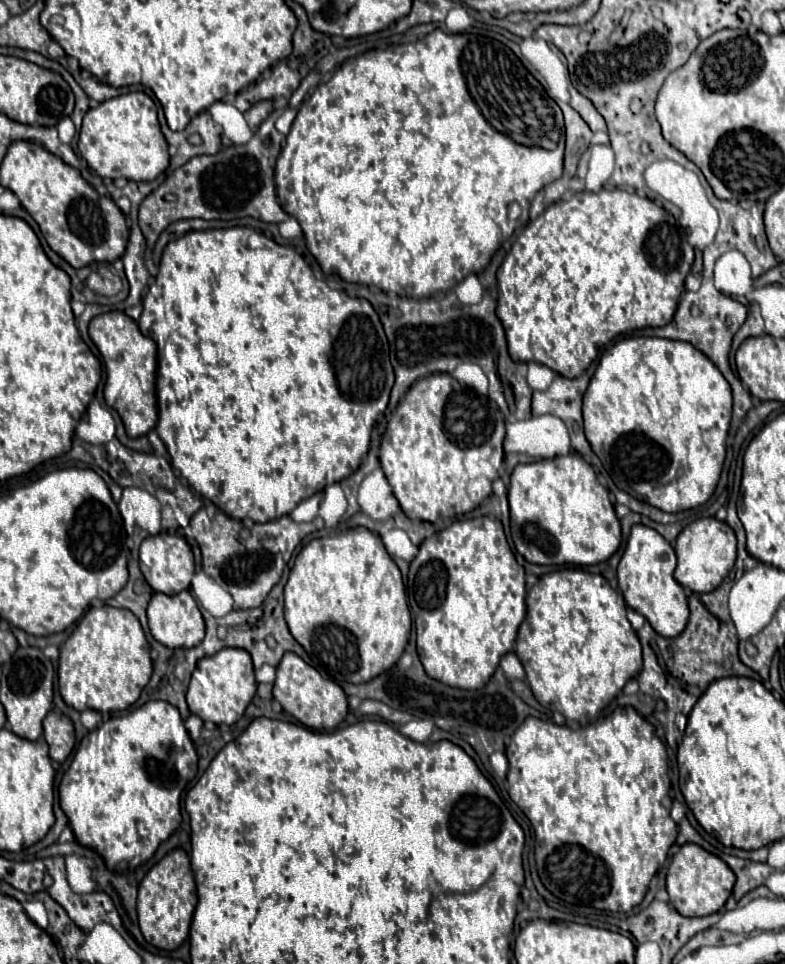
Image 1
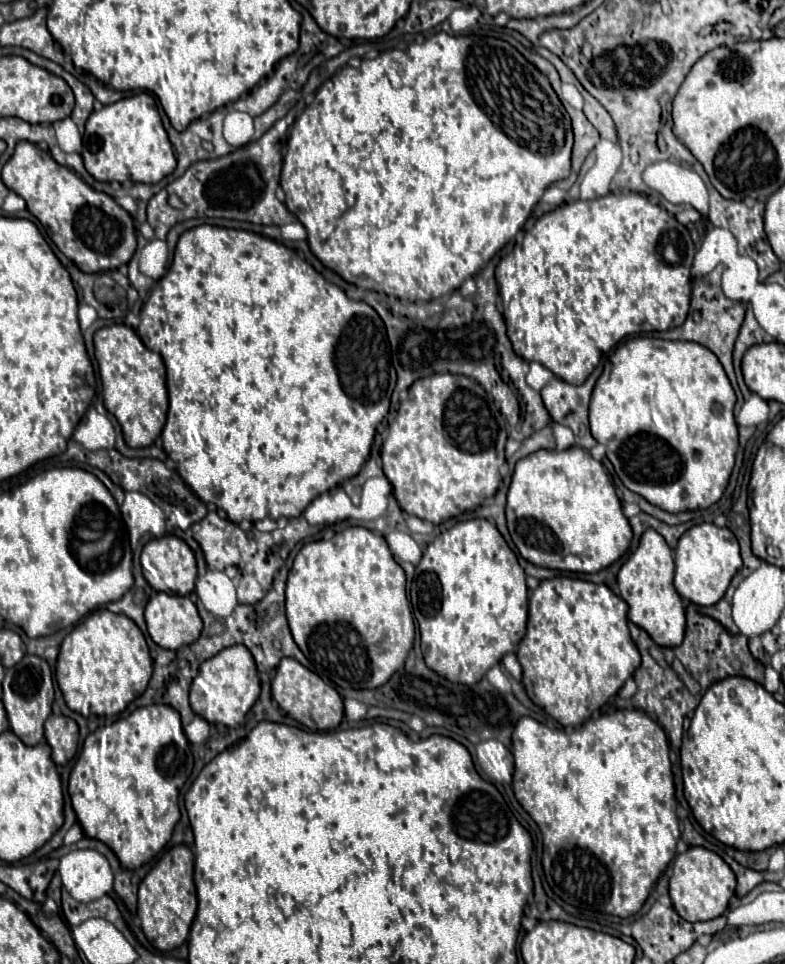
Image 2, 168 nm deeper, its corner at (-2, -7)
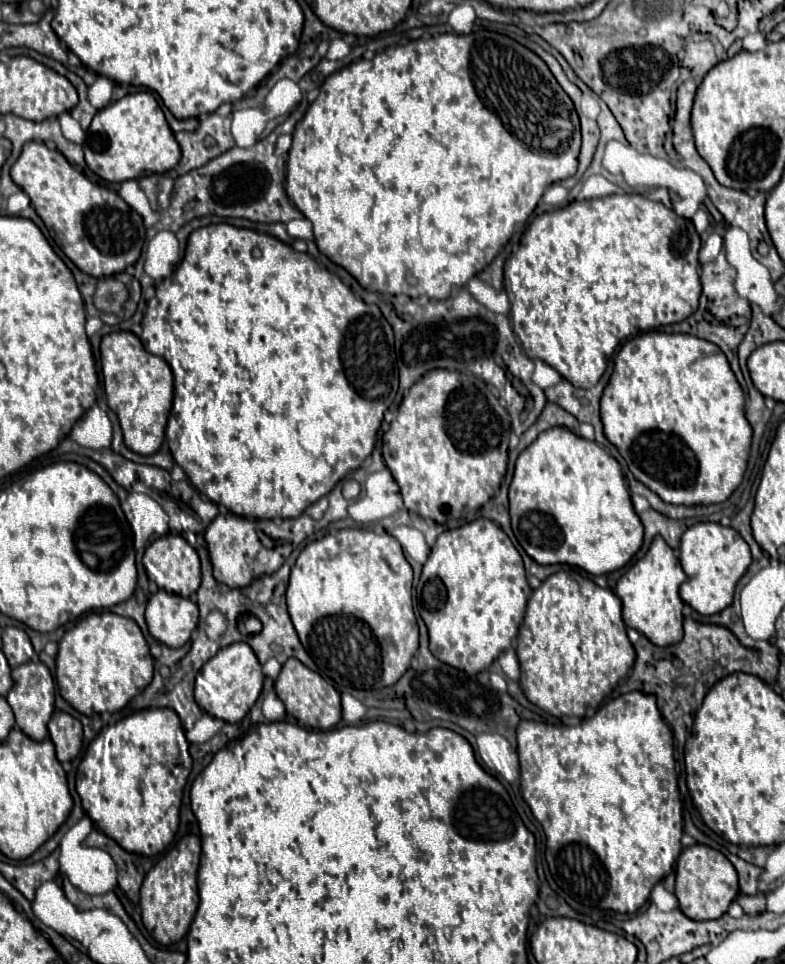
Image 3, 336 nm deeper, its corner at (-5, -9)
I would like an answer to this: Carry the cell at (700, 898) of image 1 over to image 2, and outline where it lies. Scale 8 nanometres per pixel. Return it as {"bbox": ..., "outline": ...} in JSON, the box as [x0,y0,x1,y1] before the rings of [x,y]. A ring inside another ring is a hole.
{"bbox":[670,846,736,922],"outline":[[[700,846],[688,848],[674,860],[670,878],[670,900],[674,910],[688,922],[704,922],[722,916],[736,890],[736,876],[730,866],[716,854]]]}

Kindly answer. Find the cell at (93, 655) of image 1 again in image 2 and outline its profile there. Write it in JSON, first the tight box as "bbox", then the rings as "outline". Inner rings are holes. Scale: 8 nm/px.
{"bbox":[56,608,152,718],"outline":[[[106,608],[94,610],[78,626],[74,626],[74,630],[64,638],[64,642],[60,646],[58,664],[56,664],[58,686],[62,690],[62,696],[68,704],[68,708],[86,716],[86,718],[90,714],[112,716],[112,714],[124,712],[132,700],[142,696],[150,678],[152,678],[152,658],[150,658],[150,650],[144,640],[144,634],[124,614],[114,614]]]}

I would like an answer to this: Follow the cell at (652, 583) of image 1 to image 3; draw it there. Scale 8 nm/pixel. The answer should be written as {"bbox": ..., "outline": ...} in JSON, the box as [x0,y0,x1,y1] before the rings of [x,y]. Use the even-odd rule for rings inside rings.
{"bbox":[617,536,685,646],"outline":[[[655,536],[649,552],[637,560],[617,582],[617,596],[623,602],[623,622],[645,634],[655,646],[671,646],[683,638],[683,600],[679,598],[679,586],[685,580],[685,572],[665,544],[661,536]]]}

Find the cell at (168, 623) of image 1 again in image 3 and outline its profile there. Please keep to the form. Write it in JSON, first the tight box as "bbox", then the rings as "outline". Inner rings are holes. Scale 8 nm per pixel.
{"bbox":[145,590,199,648],"outline":[[[159,590],[147,602],[145,620],[155,640],[169,648],[181,648],[197,626],[199,610],[193,600]]]}

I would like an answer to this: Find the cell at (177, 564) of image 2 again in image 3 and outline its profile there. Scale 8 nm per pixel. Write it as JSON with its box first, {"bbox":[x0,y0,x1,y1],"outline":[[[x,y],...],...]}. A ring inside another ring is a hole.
{"bbox":[143,532,201,598],"outline":[[[173,532],[157,538],[155,542],[147,546],[145,556],[143,556],[143,566],[147,570],[149,580],[153,580],[159,588],[163,588],[169,594],[179,594],[187,598],[193,592],[197,592],[201,584],[201,564],[199,564],[197,552],[191,548],[191,544],[183,536],[173,534]]]}

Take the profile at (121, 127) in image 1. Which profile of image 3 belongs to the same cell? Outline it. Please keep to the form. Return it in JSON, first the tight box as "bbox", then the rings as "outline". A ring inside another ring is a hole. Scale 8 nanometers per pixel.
{"bbox":[83,92,181,182],"outline":[[[149,92],[127,94],[101,108],[87,130],[83,152],[87,166],[107,182],[125,182],[143,178],[145,174],[163,174],[171,170],[181,156],[181,148],[165,120],[165,114]]]}

